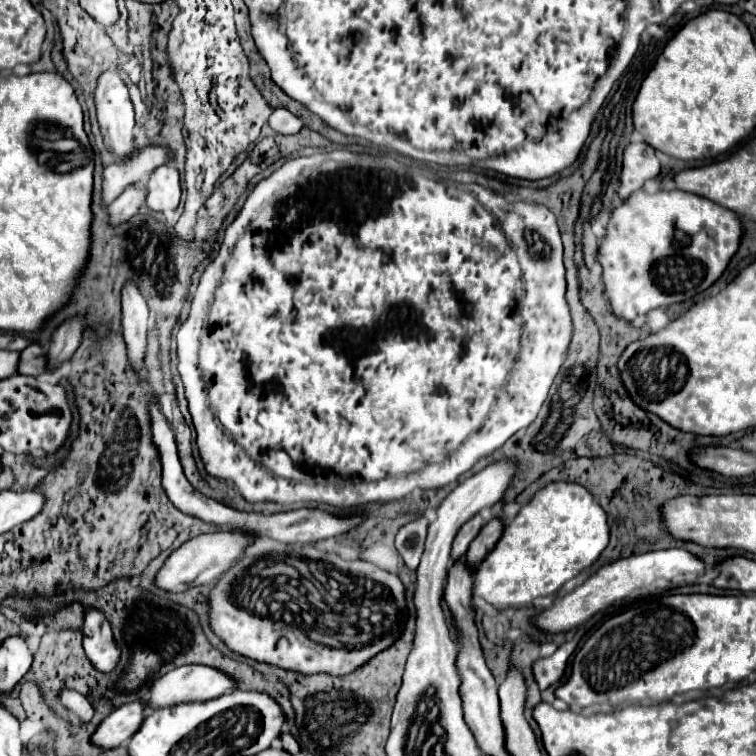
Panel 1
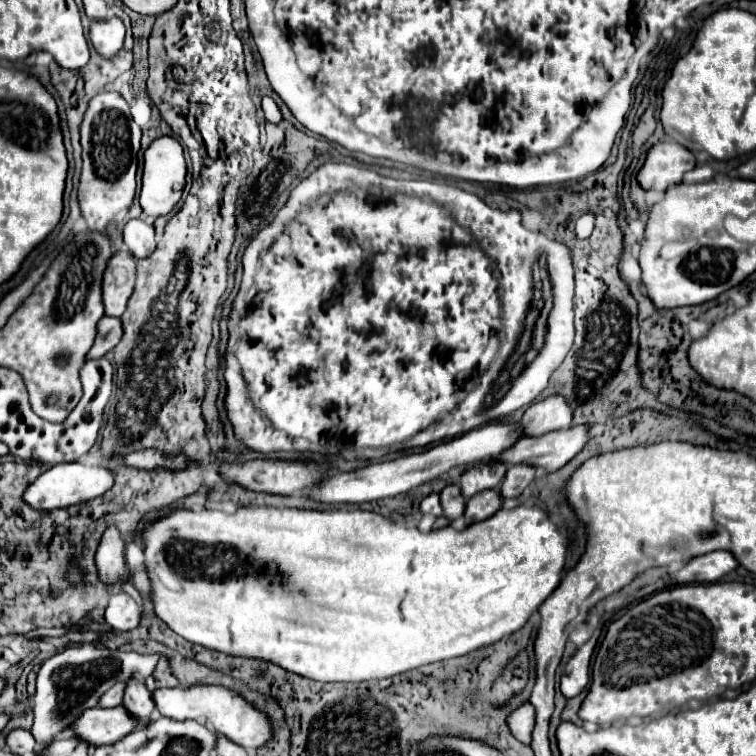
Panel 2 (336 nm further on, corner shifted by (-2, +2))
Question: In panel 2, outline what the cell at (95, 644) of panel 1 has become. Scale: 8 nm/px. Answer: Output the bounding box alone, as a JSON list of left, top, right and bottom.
[123,679,155,727]

